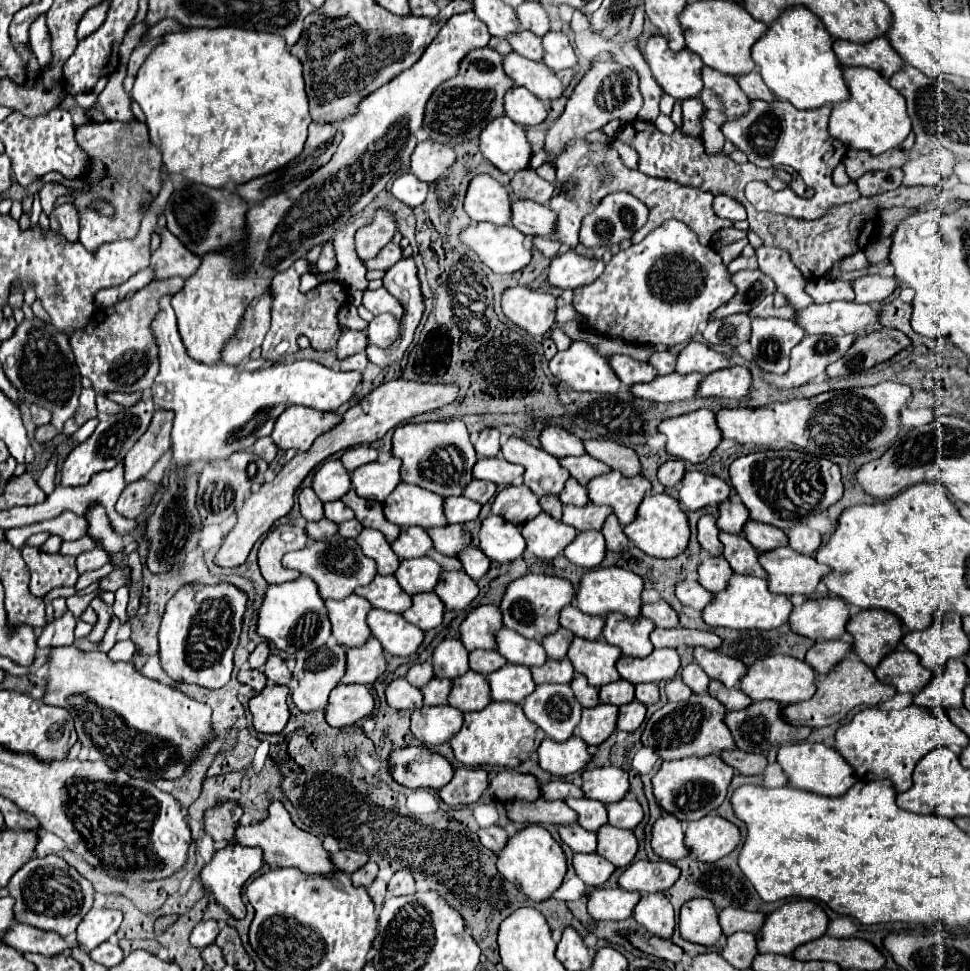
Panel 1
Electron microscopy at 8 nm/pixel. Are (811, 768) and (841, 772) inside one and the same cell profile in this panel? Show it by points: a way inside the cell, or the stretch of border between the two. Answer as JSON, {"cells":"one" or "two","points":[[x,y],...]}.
{"cells":"one","points":[[826,774]]}

